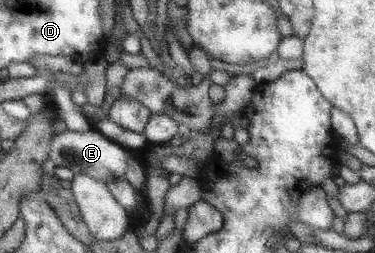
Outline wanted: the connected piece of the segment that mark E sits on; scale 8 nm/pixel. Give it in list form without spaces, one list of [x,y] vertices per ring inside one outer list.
[[[94,128],[85,133],[71,132],[67,129],[61,134],[54,134],[47,158],[55,163],[55,167],[64,166],[71,169],[75,175],[87,175],[107,184],[113,177],[126,178],[127,165],[133,160],[133,154],[129,152],[129,149],[110,140]]]

